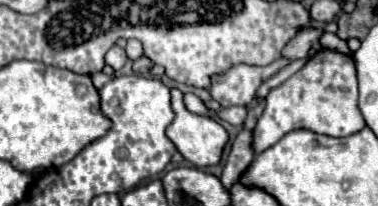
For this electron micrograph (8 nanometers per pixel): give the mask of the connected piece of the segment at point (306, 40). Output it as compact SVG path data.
M305 28L301 30L283 50L285 58L297 60L297 58L309 58L309 50L313 48L313 44L317 42L317 38L321 36L321 28Z

